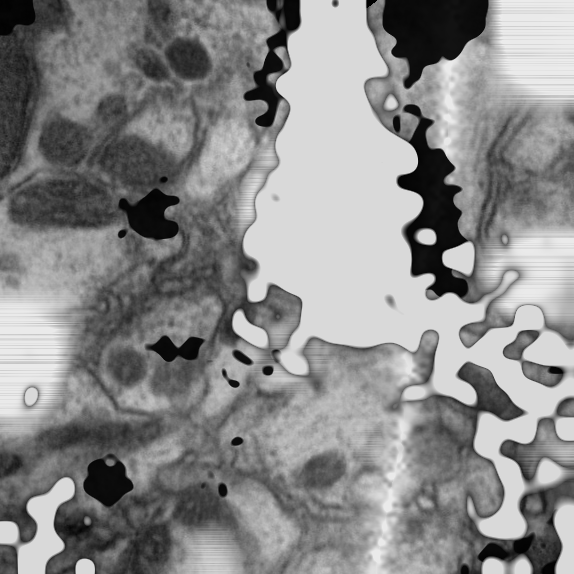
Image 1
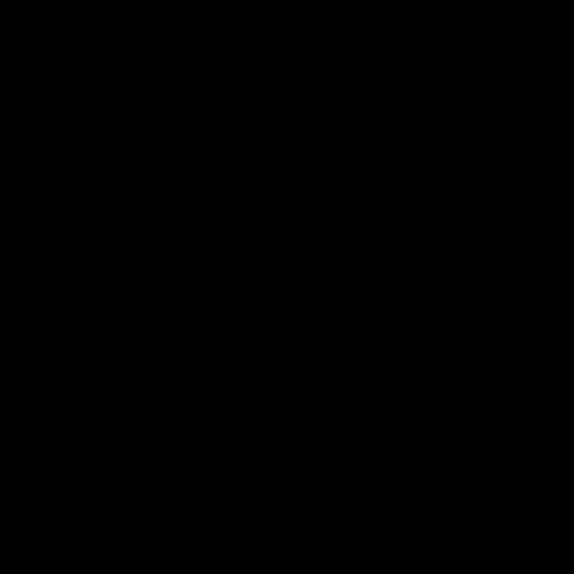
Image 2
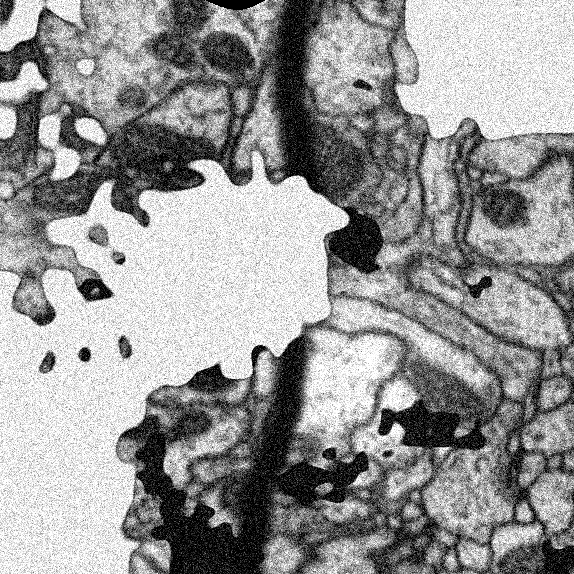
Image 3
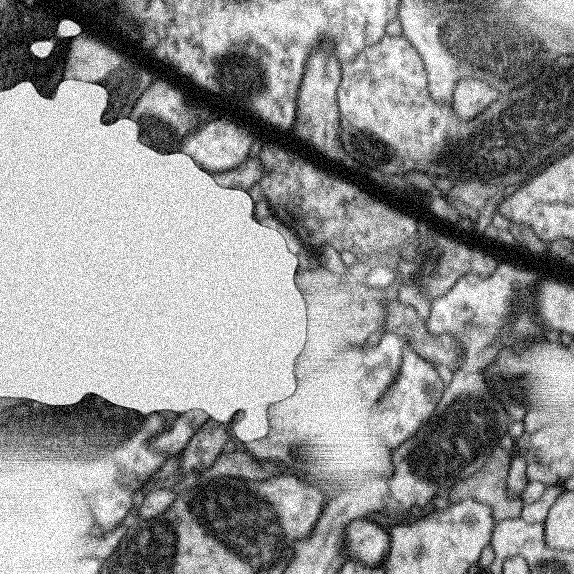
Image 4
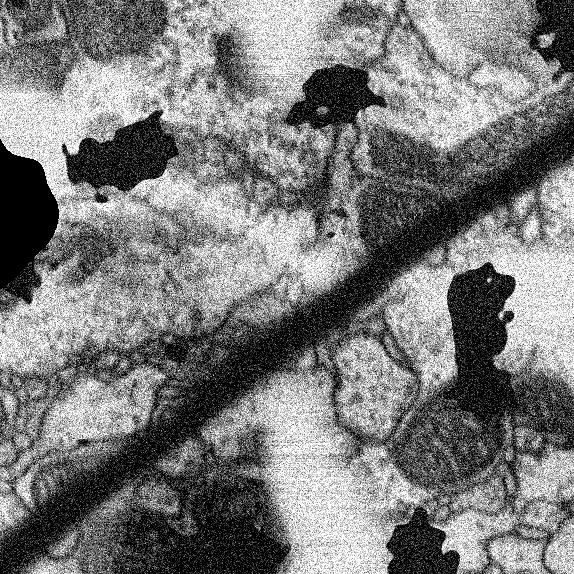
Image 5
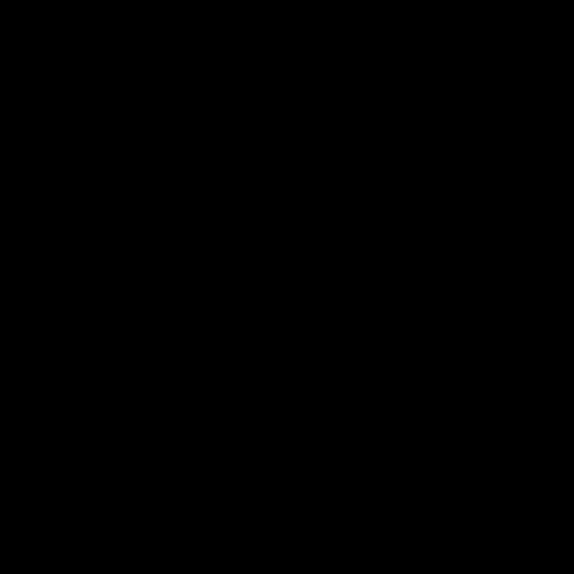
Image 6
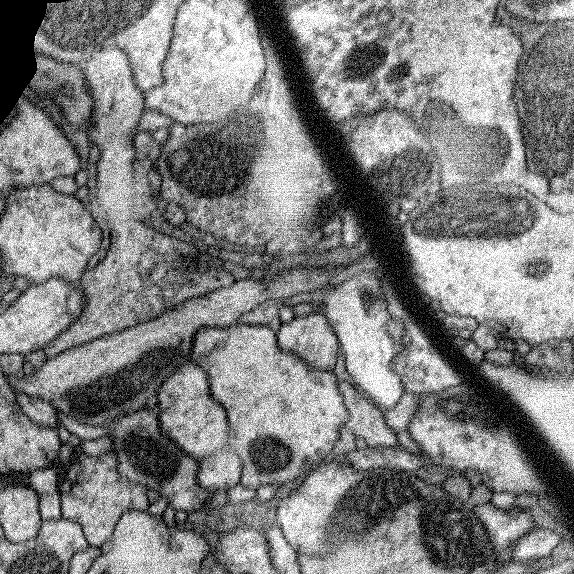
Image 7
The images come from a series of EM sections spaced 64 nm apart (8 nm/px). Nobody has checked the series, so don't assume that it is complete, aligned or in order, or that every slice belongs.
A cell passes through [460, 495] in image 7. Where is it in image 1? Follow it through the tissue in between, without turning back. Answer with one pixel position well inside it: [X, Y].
[137, 513]

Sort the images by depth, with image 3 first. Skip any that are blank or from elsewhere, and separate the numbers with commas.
3, 1, 7, 4, 5

